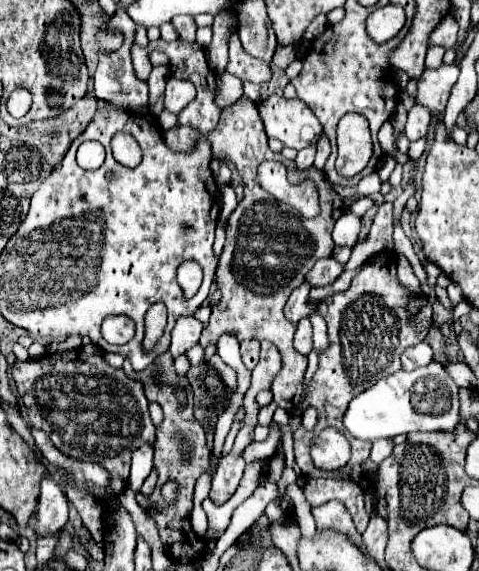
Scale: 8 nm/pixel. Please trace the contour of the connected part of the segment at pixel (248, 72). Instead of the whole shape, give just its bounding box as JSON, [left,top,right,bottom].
[226,31,270,83]

